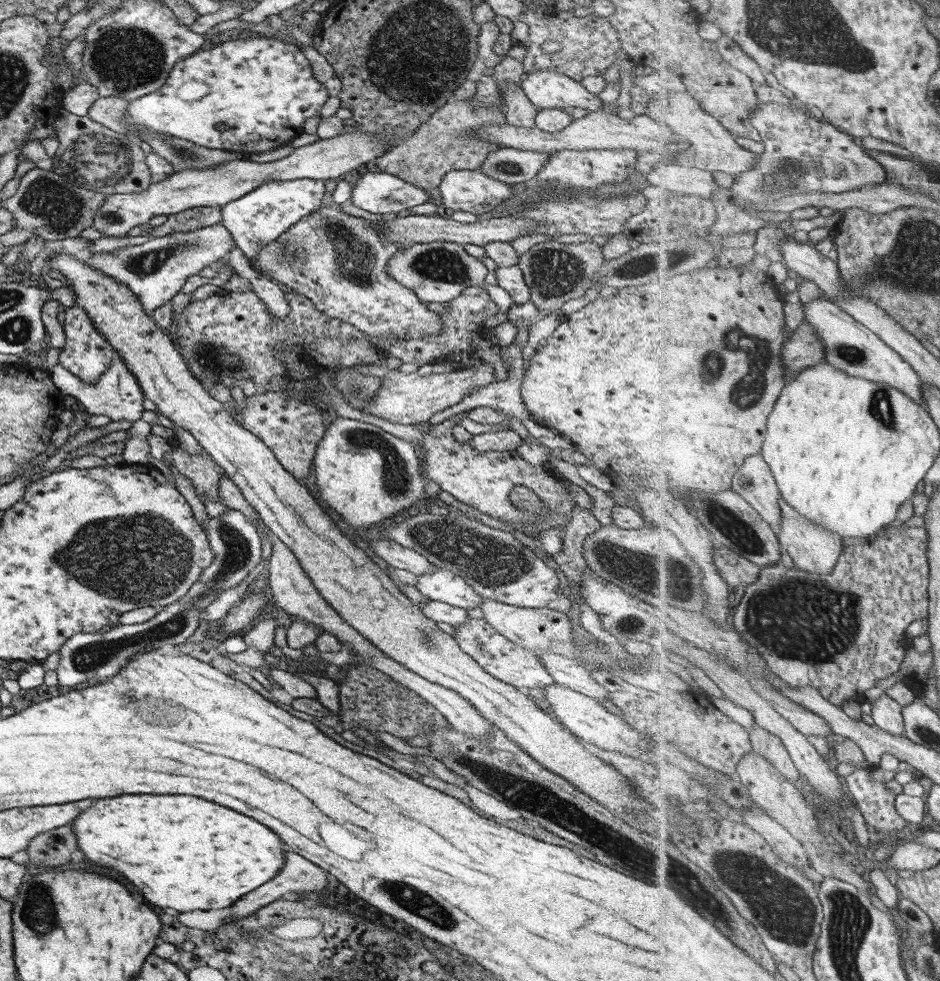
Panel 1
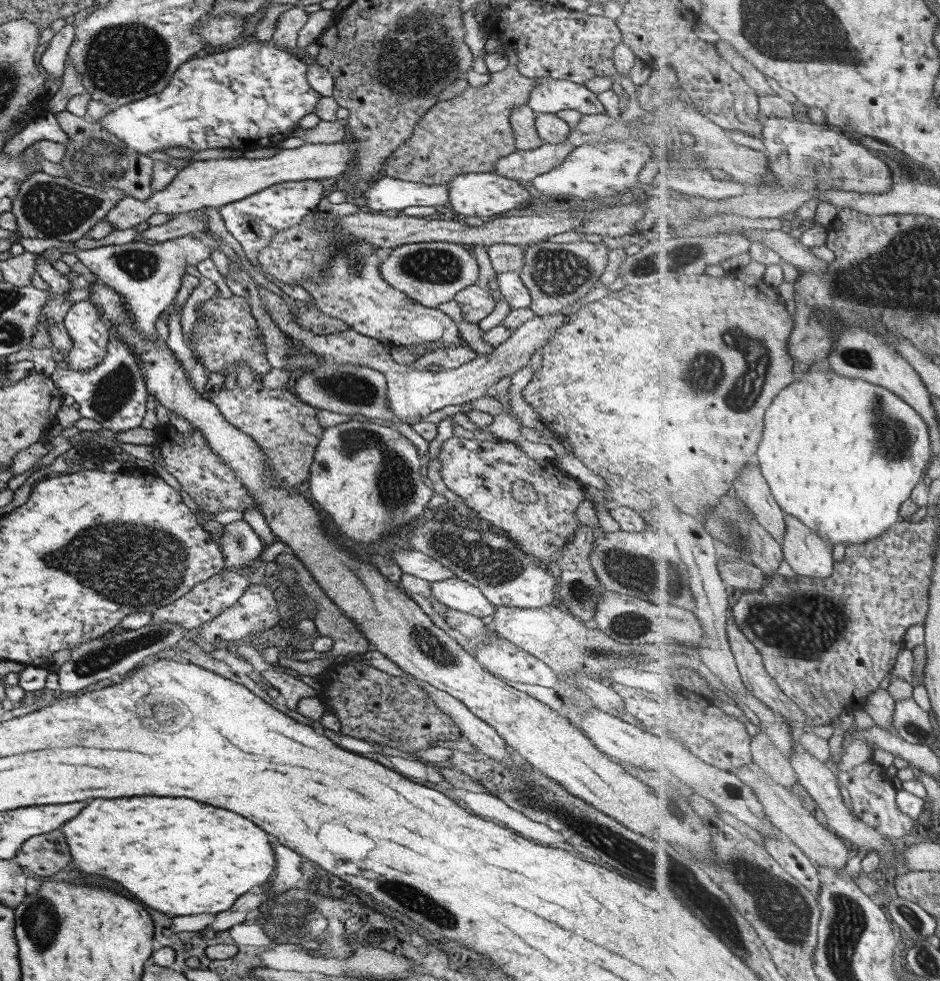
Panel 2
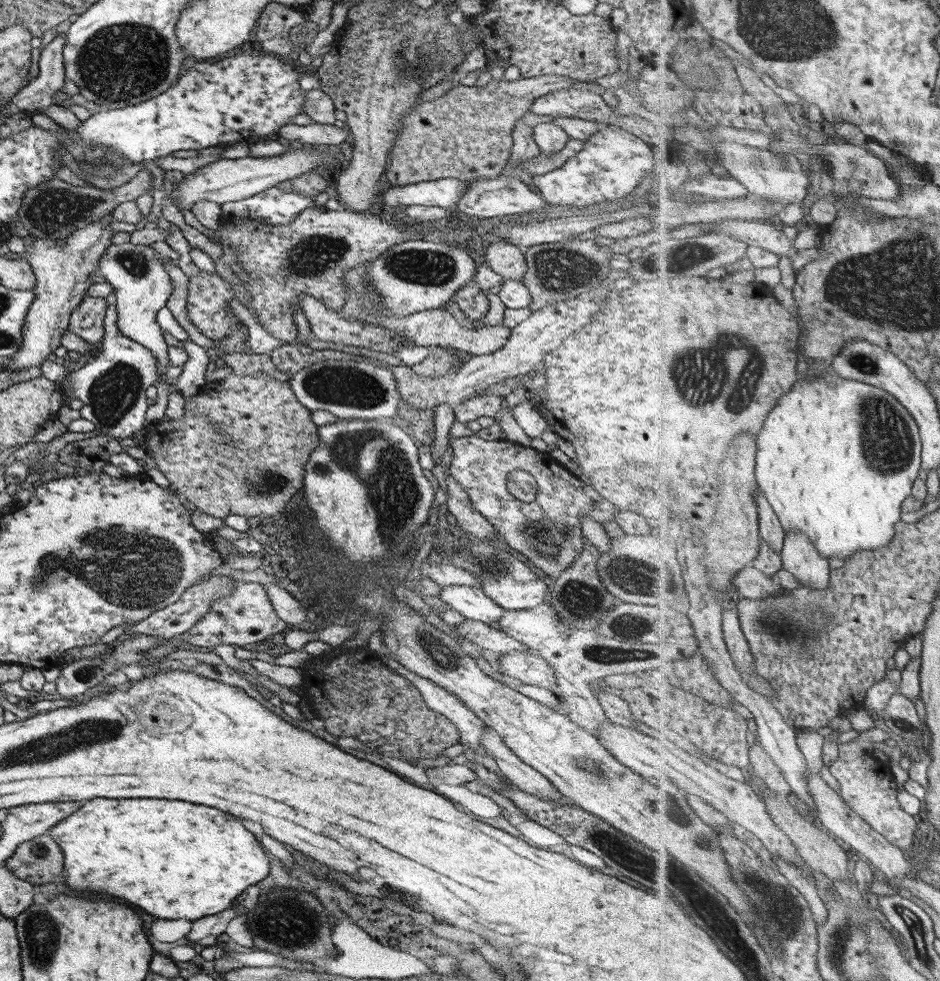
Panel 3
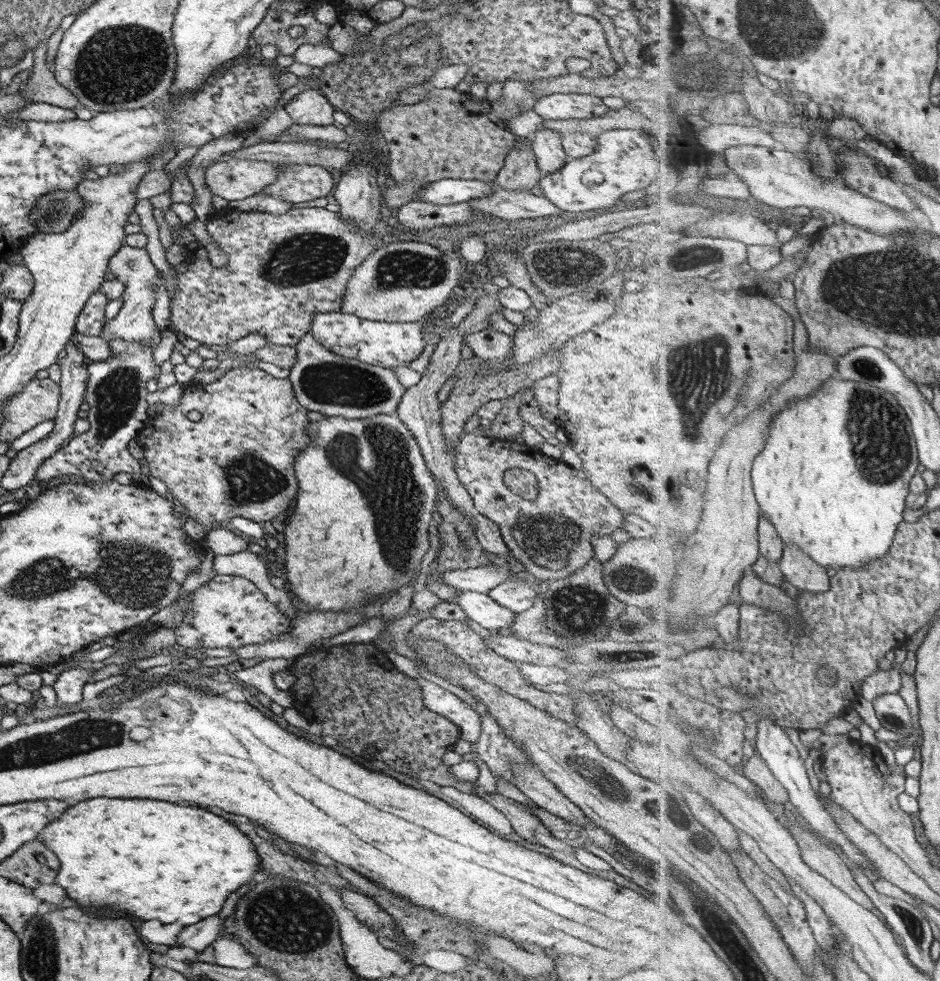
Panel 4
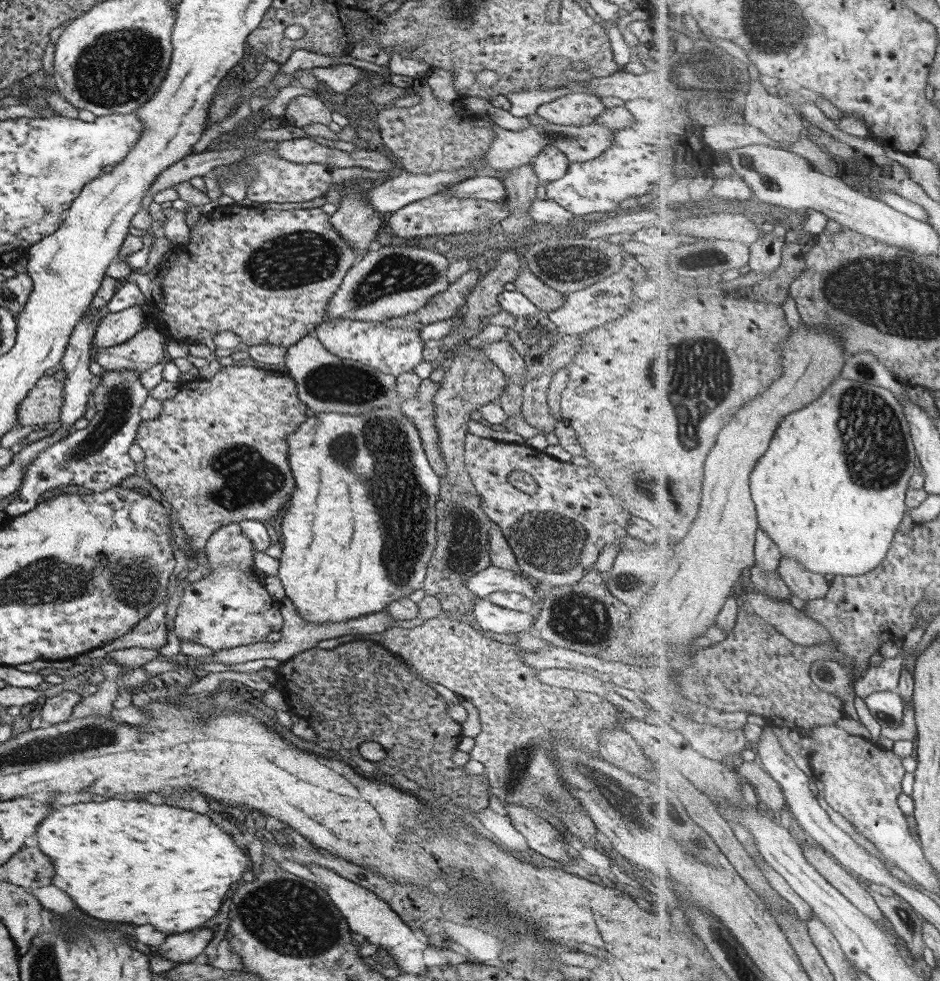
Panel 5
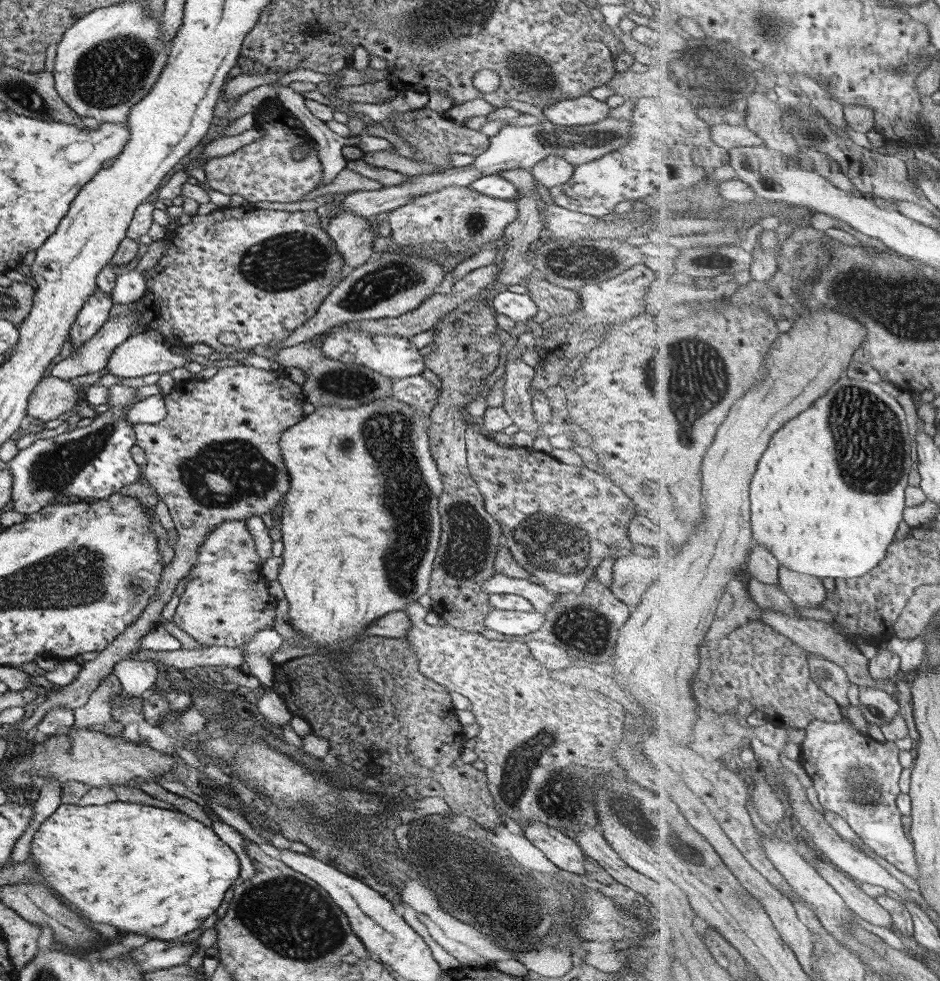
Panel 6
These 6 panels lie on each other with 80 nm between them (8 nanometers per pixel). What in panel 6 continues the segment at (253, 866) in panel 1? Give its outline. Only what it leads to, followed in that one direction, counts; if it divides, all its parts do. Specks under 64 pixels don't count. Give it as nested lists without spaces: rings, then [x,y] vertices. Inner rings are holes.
[[[107,802],[103,806],[79,806],[61,803],[35,830],[29,846],[29,857],[33,858],[43,883],[49,885],[57,894],[61,894],[69,904],[77,906],[85,918],[89,918],[91,922],[115,926],[119,932],[141,934],[148,940],[175,940],[175,938],[183,938],[187,932],[198,928],[207,916],[225,906],[223,896],[229,892],[228,888],[232,886],[233,880],[239,877],[237,856],[227,844],[223,844],[219,840],[211,827],[204,826],[201,822],[193,820],[177,810],[163,809],[152,805],[139,806],[137,803],[127,804],[127,802]]]

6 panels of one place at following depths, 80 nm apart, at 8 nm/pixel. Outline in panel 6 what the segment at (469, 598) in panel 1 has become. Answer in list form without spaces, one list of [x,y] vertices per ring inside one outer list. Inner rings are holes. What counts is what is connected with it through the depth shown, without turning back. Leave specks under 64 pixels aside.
[[[491,609],[484,614],[484,626],[505,636],[525,636],[537,630],[543,622],[543,615],[535,611]]]

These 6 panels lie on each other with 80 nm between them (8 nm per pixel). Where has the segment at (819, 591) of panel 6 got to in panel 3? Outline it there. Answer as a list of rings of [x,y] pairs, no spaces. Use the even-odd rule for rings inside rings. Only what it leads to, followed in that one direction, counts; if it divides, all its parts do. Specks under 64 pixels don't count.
[[[803,531],[786,533],[781,552],[784,568],[795,576],[800,586],[827,588],[832,575],[827,557]]]

